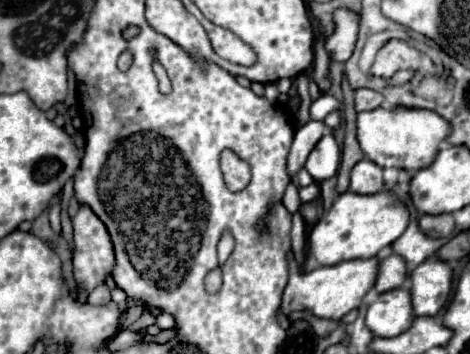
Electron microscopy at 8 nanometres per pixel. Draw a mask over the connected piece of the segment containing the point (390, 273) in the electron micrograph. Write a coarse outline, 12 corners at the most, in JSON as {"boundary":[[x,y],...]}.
{"boundary":[[390,254],[380,260],[374,288],[394,290],[406,280],[406,264]]}

